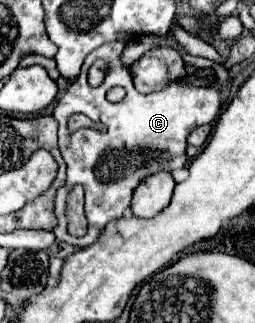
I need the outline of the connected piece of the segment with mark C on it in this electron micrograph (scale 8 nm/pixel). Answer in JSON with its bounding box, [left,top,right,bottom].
[54,42,220,248]

